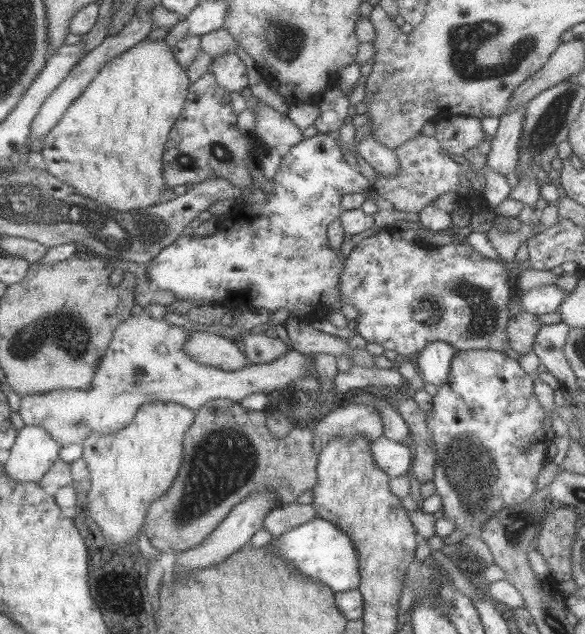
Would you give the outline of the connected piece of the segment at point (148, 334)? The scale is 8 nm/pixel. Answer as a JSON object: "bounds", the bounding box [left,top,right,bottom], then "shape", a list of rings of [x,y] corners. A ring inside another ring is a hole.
{"bounds":[19,313,318,447],"shape":[[[143,313],[133,316],[116,329],[112,345],[101,360],[90,389],[61,389],[29,395],[21,399],[19,414],[25,425],[43,427],[61,447],[69,447],[75,443],[84,445],[92,433],[111,435],[127,427],[146,403],[172,401],[196,412],[213,399],[237,402],[253,393],[269,395],[306,373],[318,377],[306,354],[291,349],[271,363],[250,366],[237,373],[221,373],[221,370],[201,365],[190,355],[185,355],[182,343],[189,332],[163,318],[157,320]]]}

